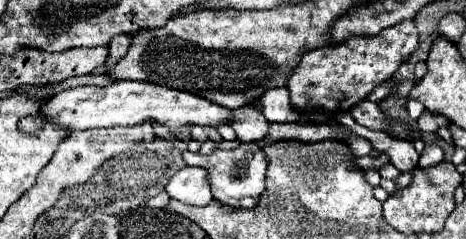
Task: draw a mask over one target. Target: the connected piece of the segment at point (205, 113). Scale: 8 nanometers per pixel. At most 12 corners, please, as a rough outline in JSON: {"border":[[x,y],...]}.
{"border":[[141,81],[65,89],[41,115],[69,131],[157,121],[217,127],[233,111]]}

